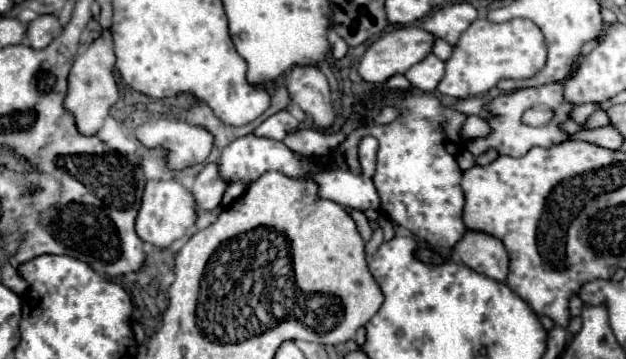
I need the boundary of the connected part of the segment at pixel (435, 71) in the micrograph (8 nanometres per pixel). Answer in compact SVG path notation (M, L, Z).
M430 53L423 61L405 73L413 87L421 91L435 91L445 74L445 63Z

